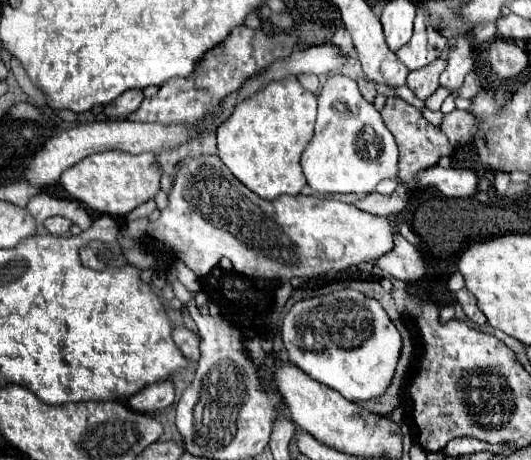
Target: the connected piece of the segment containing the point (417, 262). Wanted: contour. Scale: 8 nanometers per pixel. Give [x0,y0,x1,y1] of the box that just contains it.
[375,217,427,281]

